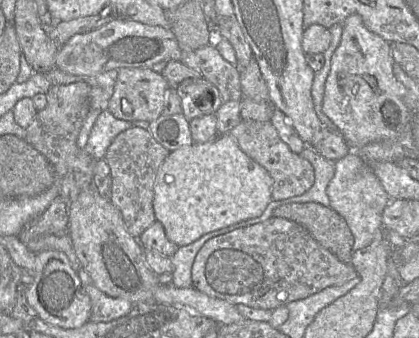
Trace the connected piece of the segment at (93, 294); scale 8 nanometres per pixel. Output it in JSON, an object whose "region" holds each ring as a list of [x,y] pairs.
{"region":[[[81,267],[78,276],[91,300],[90,322],[109,322],[118,319],[133,307],[133,303],[127,299],[111,297],[100,291],[89,274]]]}

